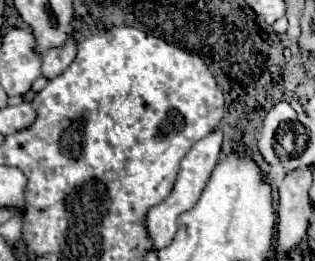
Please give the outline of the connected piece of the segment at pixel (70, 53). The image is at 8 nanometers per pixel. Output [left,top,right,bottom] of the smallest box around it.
[43,32,77,78]

